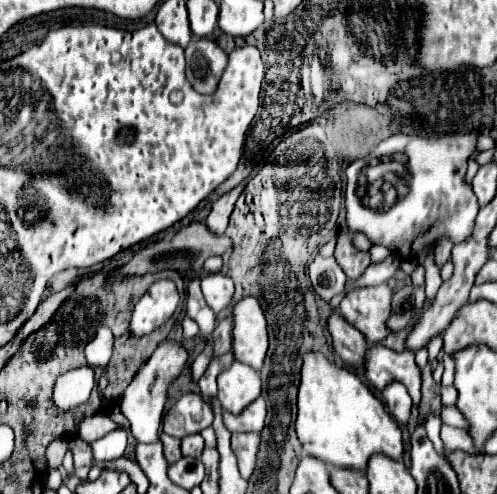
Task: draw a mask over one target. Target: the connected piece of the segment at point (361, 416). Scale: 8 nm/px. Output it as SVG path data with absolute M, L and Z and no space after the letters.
M320 351L304 355L296 407L296 435L302 449L324 463L364 471L372 453L384 453L392 459L400 459L402 455L400 427L386 413L384 405L372 395L358 375L346 367L330 363Z

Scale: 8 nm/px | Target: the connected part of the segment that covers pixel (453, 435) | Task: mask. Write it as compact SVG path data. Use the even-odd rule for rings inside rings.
M442 425L442 431L440 431L440 437L444 441L444 447L452 453L452 451L464 451L464 453L472 453L472 455L478 455L480 449L472 443L472 437L468 435L468 431L464 429L456 429L456 427L448 427L448 425Z

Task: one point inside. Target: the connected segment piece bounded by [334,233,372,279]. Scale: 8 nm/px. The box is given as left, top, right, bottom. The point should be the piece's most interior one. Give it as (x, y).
(354, 262)

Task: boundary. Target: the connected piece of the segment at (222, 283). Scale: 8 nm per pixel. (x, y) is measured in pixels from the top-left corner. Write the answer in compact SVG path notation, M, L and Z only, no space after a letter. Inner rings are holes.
M208 273L202 277L202 293L214 313L226 309L234 295L234 283L224 273Z

